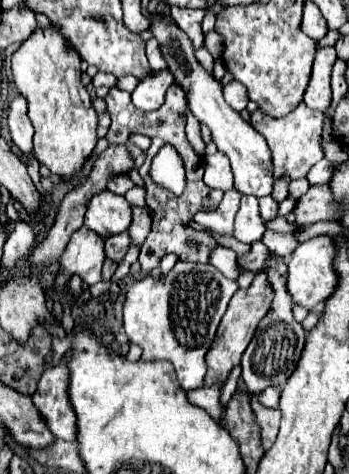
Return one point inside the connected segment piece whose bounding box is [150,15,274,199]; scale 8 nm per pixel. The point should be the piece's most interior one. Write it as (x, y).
(249, 155)

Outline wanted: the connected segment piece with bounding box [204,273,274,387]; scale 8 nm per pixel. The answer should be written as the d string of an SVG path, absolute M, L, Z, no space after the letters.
M258 273L254 283L248 287L248 289L238 289L234 299L230 299L230 307L226 309L224 317L222 317L222 323L216 331L216 337L210 345L210 353L206 353L206 379L204 379L204 387L212 387L212 385L224 385L230 371L240 365L240 357L242 353L246 351L250 339L254 337L254 331L258 327L258 321L266 315L266 311L270 309L270 303L272 303L272 289L268 285L268 279L264 273Z

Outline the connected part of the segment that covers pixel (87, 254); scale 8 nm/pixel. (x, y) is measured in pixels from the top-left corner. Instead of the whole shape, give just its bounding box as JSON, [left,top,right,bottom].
[56,225,104,289]

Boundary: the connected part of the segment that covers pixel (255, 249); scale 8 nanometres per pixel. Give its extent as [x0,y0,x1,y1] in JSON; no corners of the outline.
[236,243,270,273]

